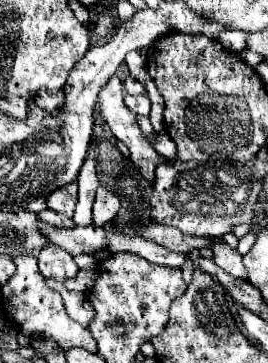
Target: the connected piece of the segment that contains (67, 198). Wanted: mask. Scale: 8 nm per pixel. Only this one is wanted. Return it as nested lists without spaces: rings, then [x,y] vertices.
[[[70,183],[68,187],[60,187],[60,191],[54,191],[48,197],[48,207],[58,213],[64,213],[68,217],[74,215],[76,203],[78,203],[78,185],[76,183]]]

